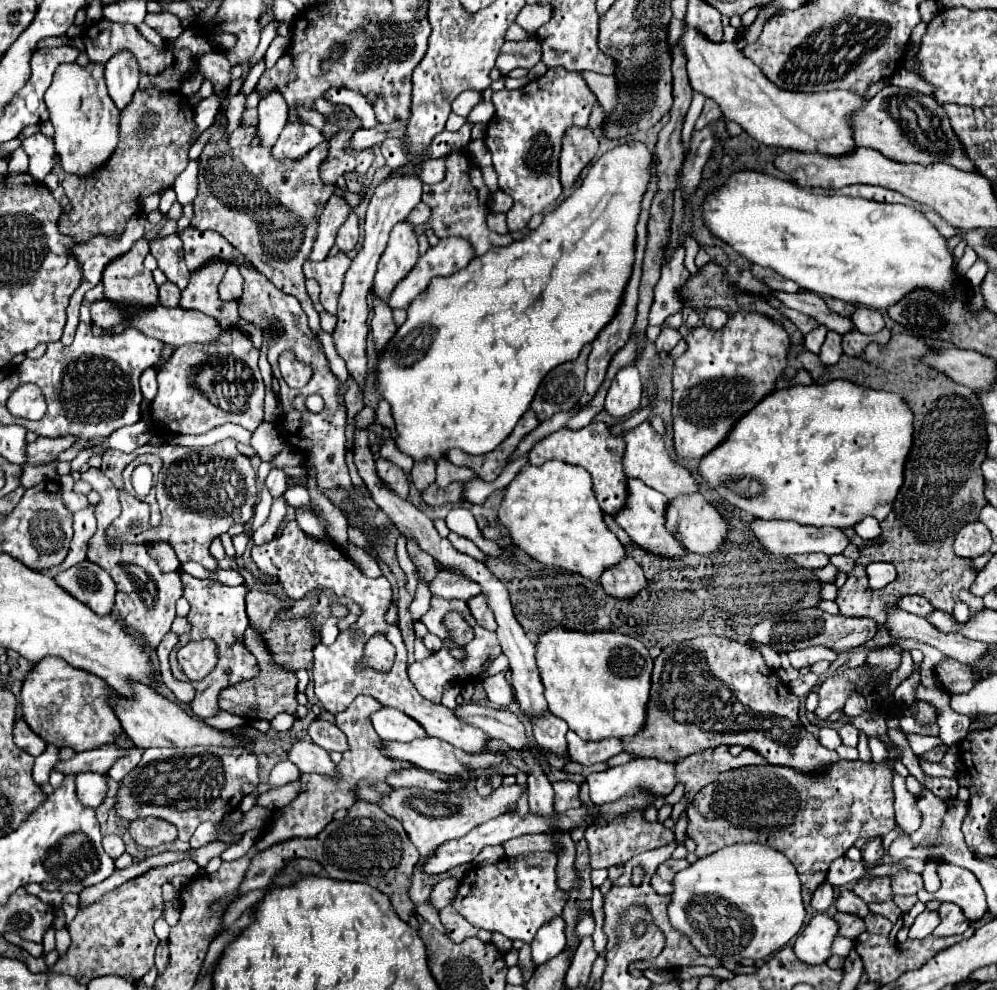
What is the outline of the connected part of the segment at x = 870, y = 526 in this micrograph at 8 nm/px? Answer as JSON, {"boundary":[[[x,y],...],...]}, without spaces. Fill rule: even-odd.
{"boundary":[[[865,517],[857,527],[855,527],[855,531],[857,531],[857,535],[861,537],[861,539],[877,539],[879,537],[879,533],[881,533],[881,529],[879,529],[879,521],[877,519],[873,519],[873,517]]]}

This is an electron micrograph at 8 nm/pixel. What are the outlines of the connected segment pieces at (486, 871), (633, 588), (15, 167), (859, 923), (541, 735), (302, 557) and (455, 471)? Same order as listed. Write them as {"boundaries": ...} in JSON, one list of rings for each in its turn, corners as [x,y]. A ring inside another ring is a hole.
{"boundaries":[[[[529,853],[525,857],[505,857],[493,865],[475,867],[473,871],[469,869],[451,905],[469,923],[481,929],[499,931],[509,939],[531,943],[543,923],[563,913],[569,899],[569,895],[557,887],[555,863],[557,855],[553,853]]],[[[627,555],[625,559],[621,559],[621,563],[617,563],[617,567],[605,569],[599,581],[609,595],[627,599],[627,597],[637,595],[645,587],[647,579],[639,563],[631,555]]],[[[22,147],[15,150],[12,154],[11,161],[8,162],[8,175],[18,175],[28,170],[29,158]]],[[[835,913],[835,921],[839,925],[839,935],[855,939],[859,933],[865,931],[865,923],[861,917],[851,913]]],[[[547,715],[545,719],[539,719],[533,723],[533,735],[543,751],[549,751],[553,755],[565,755],[567,753],[567,723],[555,715]]],[[[287,519],[283,523],[281,535],[275,537],[273,541],[259,545],[259,547],[253,545],[251,547],[251,559],[263,575],[273,577],[283,587],[285,595],[291,601],[299,601],[307,593],[313,593],[313,591],[319,591],[319,593],[321,591],[333,591],[337,597],[353,599],[361,607],[359,619],[349,629],[341,631],[333,645],[323,647],[323,649],[313,649],[313,653],[315,653],[315,665],[313,665],[315,695],[329,713],[335,715],[339,711],[345,711],[357,695],[369,695],[369,697],[375,697],[377,701],[381,701],[383,705],[395,707],[395,709],[403,711],[405,715],[413,717],[415,721],[419,721],[425,727],[429,737],[449,741],[451,745],[455,745],[467,753],[481,753],[487,749],[489,735],[485,735],[477,727],[471,727],[471,725],[459,721],[453,715],[453,711],[447,709],[445,705],[429,703],[409,683],[407,649],[405,649],[403,635],[401,635],[399,627],[385,623],[385,611],[391,603],[391,583],[387,581],[387,577],[383,577],[383,575],[377,579],[365,577],[355,567],[355,563],[335,543],[323,543],[317,537],[301,531],[301,527],[297,525],[295,519]],[[375,633],[383,633],[387,637],[387,641],[393,643],[393,647],[397,649],[395,663],[389,671],[375,671],[375,669],[363,665],[365,643]]],[[[445,457],[437,461],[437,479],[435,479],[437,487],[447,487],[453,481],[467,483],[471,479],[477,479],[477,473],[473,469],[469,469],[469,467],[457,467],[457,465],[449,463]]]]}

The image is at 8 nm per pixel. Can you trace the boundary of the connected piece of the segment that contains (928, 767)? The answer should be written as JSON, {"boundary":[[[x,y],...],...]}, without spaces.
{"boundary":[[[945,755],[943,761],[939,761],[939,763],[925,763],[925,759],[923,759],[921,769],[929,777],[953,777],[955,775],[955,759],[951,755]]]}

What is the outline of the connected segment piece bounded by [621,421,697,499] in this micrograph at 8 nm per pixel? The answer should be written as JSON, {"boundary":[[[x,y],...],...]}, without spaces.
{"boundary":[[[643,421],[641,425],[637,425],[631,431],[623,431],[621,439],[625,441],[625,455],[623,455],[623,471],[627,477],[637,477],[641,479],[645,485],[665,493],[669,499],[681,495],[681,493],[695,493],[697,491],[697,483],[691,475],[689,469],[681,467],[677,461],[671,459],[671,455],[667,453],[661,435],[651,427],[649,421]]]}

